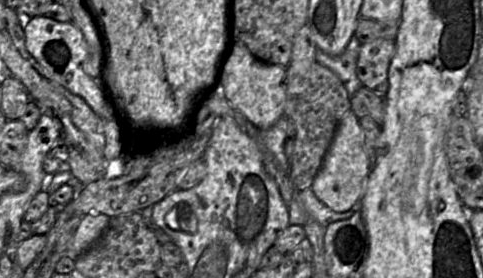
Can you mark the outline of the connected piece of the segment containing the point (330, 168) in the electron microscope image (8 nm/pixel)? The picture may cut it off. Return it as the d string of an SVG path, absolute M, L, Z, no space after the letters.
M350 109L337 127L311 188L316 197L327 207L336 212L348 211L361 200L370 170L371 163L366 152L365 134L359 124L359 118Z

